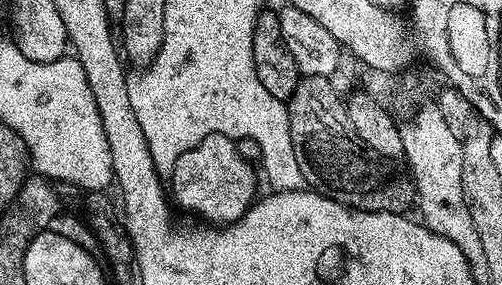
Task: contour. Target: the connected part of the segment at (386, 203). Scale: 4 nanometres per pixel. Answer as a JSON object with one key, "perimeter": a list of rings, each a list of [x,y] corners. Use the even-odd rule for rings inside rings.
{"perimeter":[[[304,76],[300,79],[297,90],[291,95],[291,99],[286,101],[287,113],[289,114],[289,130],[293,138],[293,150],[297,158],[297,166],[301,166],[301,174],[303,175],[304,185],[308,189],[320,192],[322,196],[328,196],[331,200],[336,200],[342,204],[346,204],[348,208],[356,208],[358,212],[397,212],[400,214],[408,211],[407,207],[414,205],[417,200],[417,193],[415,191],[415,182],[410,175],[402,167],[398,168],[398,163],[392,162],[386,156],[378,156],[373,149],[365,146],[365,142],[361,142],[361,138],[357,134],[357,130],[353,130],[353,122],[349,122],[349,114],[347,113],[346,99],[341,95],[337,89],[331,85],[332,81],[325,76]]]}

